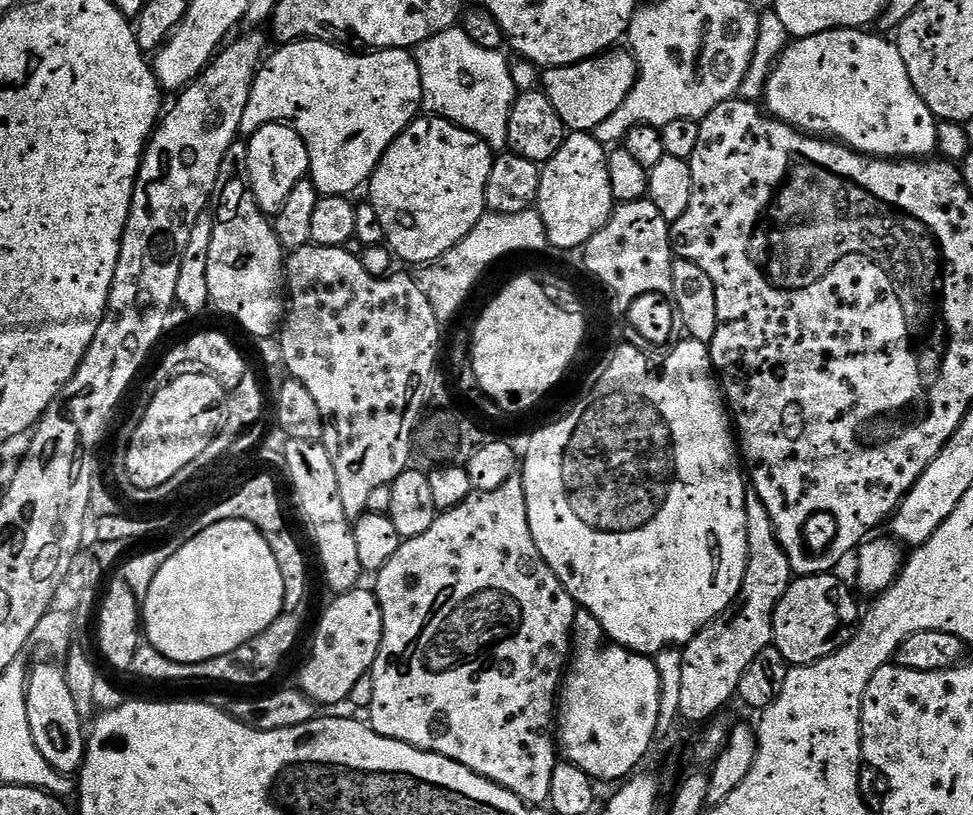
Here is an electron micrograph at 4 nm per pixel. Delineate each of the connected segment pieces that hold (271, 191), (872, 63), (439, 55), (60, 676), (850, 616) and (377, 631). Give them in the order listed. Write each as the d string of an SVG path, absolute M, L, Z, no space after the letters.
M267 124L262 126L253 136L247 137L248 172L246 180L250 185L252 198L257 209L260 208L274 218L286 206L286 198L294 191L294 186L309 175L308 151L304 140L287 124Z
M835 28L834 30L826 30L822 34L793 39L779 62L776 63L776 68L768 79L768 87L764 90L762 104L769 116L776 117L783 124L788 124L791 128L798 128L800 131L814 136L839 140L841 144L845 144L848 148L853 148L855 152L861 152L864 156L874 156L890 160L928 158L937 151L940 143L940 129L936 116L930 110L930 106L926 106L926 102L922 102L918 90L914 90L914 82L910 82L910 74L906 70L906 62L902 62L902 54L898 50L898 46L891 39L883 40L882 37L875 36L872 30Z
M447 28L442 34L434 34L434 38L417 44L414 49L418 70L422 74L424 108L431 115L440 116L459 128L478 134L478 138L485 140L494 150L507 149L510 110L518 95L518 87L512 81L512 72L508 69L508 60L502 53L492 48L483 48L478 41L471 40L462 28Z
M59 663L31 665L28 674L26 714L30 718L30 734L34 734L34 746L42 750L42 758L65 774L79 773L86 751L86 721L74 706L74 697L67 686L67 674Z
M836 574L796 576L786 594L782 594L772 619L772 644L780 651L782 658L788 660L789 665L818 662L834 655L839 648L846 647L855 638L862 623L862 607L856 601L857 593L852 593L838 577Z
M357 586L350 592L337 595L336 601L320 616L316 637L312 640L312 653L300 672L298 687L317 706L344 704L358 678L369 675L382 646L382 606L375 591Z

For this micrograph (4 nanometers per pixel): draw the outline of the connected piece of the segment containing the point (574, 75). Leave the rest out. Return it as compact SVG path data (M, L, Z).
M628 50L616 51L601 52L591 60L568 64L564 68L543 69L542 90L550 102L554 102L554 110L558 110L565 129L591 133L626 102L630 90L636 85L636 57Z

